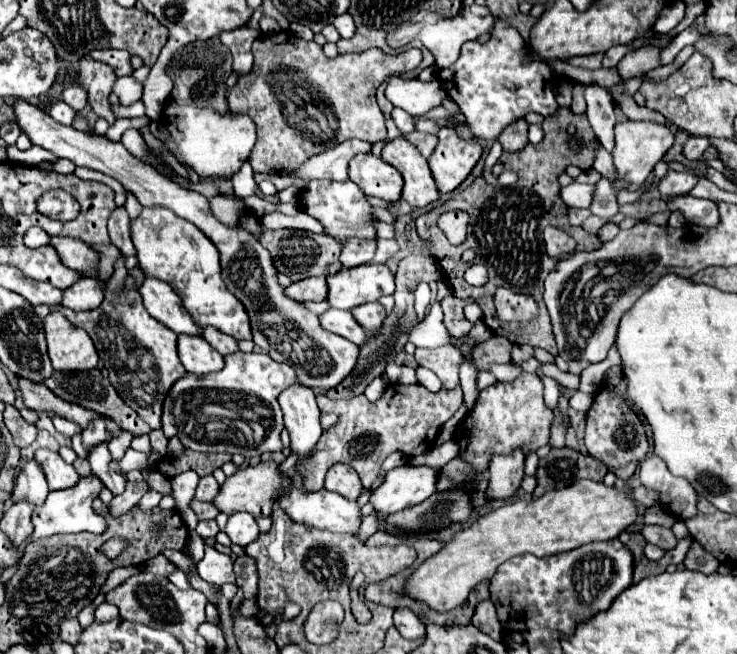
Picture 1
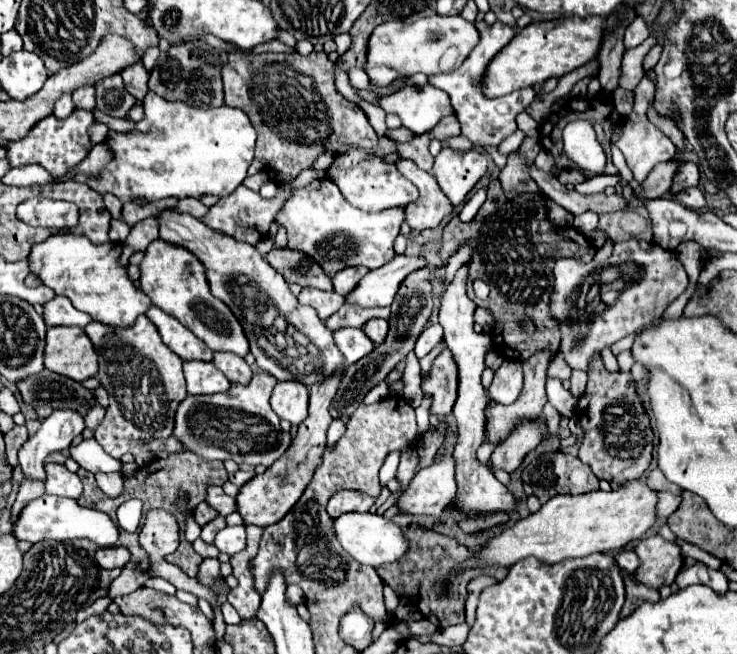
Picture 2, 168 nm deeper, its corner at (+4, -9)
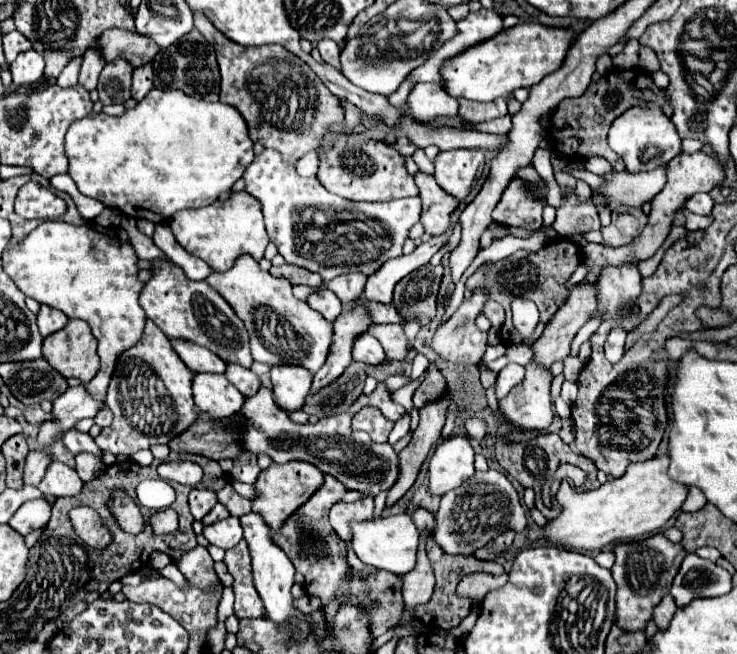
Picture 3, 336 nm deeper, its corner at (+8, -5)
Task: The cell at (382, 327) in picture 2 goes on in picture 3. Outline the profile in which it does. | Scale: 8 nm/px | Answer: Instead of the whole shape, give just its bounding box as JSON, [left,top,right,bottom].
[368,323,408,359]

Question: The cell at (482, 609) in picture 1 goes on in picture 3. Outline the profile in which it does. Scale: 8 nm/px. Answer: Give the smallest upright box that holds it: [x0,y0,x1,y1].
[456,573,508,609]

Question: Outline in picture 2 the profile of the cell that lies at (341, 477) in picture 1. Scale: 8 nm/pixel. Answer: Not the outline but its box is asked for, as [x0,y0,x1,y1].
[328,491,374,519]

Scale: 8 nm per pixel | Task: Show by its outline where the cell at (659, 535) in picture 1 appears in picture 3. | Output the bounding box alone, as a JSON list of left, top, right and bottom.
[612,533,686,631]

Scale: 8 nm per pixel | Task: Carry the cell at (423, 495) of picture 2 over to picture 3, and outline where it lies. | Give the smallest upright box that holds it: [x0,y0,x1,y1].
[428,435,474,495]

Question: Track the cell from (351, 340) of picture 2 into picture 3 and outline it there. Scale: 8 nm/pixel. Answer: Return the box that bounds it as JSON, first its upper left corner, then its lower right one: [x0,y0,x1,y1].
[352,333,386,365]

